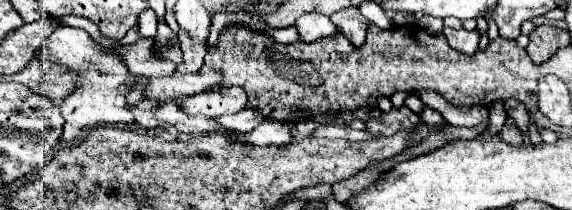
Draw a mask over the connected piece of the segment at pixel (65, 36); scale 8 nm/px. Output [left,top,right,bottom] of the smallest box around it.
[38,21,134,143]

